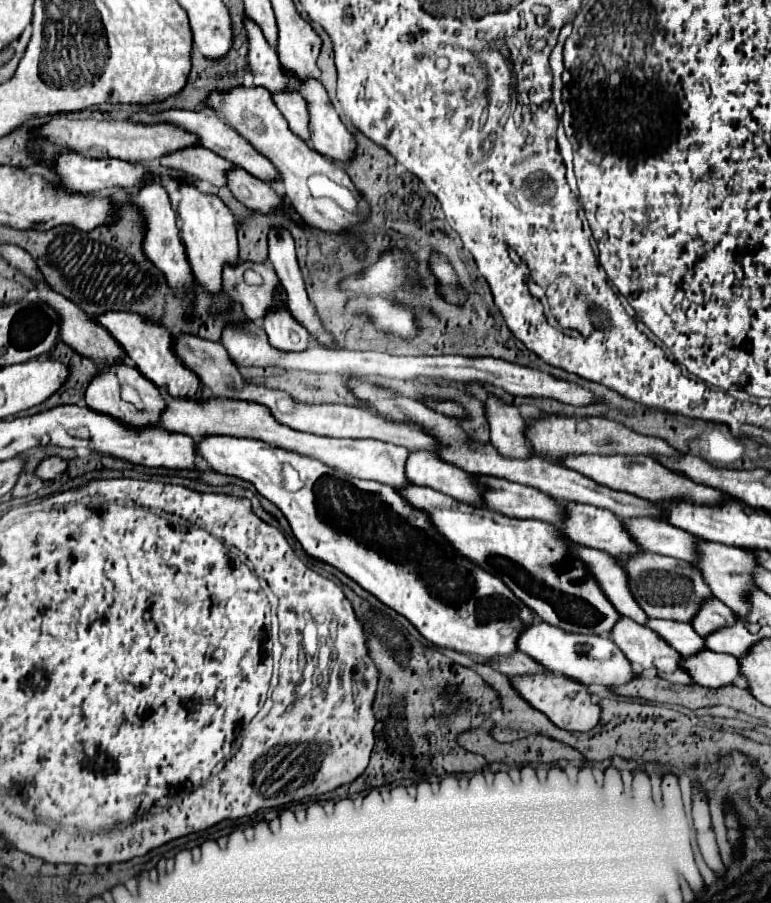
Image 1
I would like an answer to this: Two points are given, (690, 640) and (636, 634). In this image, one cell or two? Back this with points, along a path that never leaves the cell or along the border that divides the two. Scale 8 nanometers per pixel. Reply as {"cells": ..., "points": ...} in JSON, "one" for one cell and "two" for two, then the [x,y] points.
{"cells":"two","points":[[644,624],[649,630],[660,636],[669,646],[672,646],[673,650],[680,652],[682,657]]}

